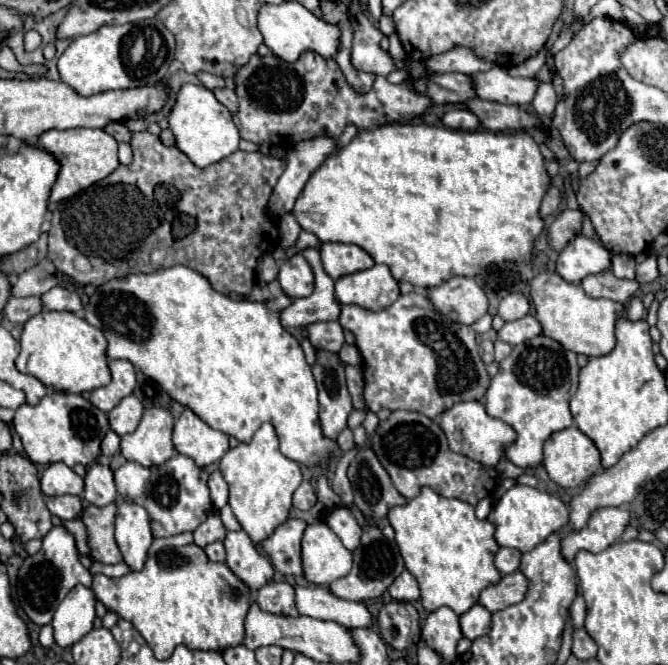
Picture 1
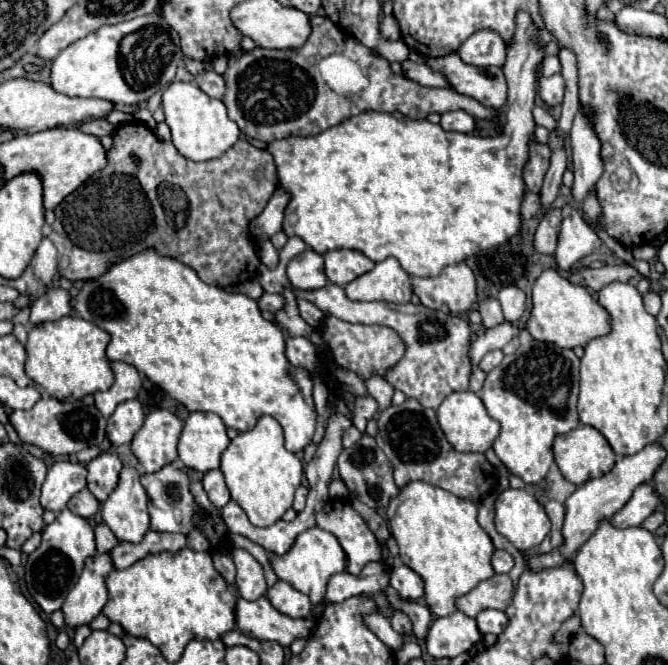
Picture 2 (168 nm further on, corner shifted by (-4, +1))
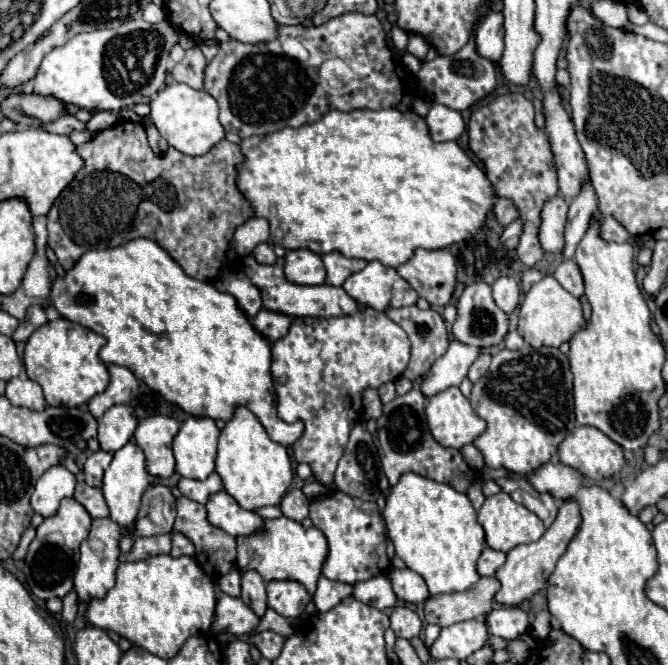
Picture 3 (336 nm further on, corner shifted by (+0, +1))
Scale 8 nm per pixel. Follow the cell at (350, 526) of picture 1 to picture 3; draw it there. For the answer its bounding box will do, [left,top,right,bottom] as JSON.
[309,490,389,584]

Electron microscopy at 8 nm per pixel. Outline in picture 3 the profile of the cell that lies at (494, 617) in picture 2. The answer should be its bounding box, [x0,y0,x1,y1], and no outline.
[487,608,531,640]

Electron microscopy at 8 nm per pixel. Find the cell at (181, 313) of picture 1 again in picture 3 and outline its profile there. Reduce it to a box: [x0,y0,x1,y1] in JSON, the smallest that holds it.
[49,238,303,446]

